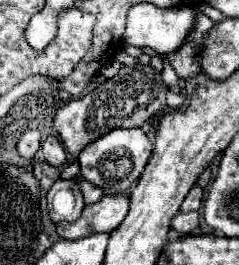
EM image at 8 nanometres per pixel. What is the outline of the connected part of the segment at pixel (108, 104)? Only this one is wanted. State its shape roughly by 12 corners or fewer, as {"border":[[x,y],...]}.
{"border":[[123,64],[63,104],[53,126],[77,160],[115,128],[143,128],[167,106],[151,64]]}

